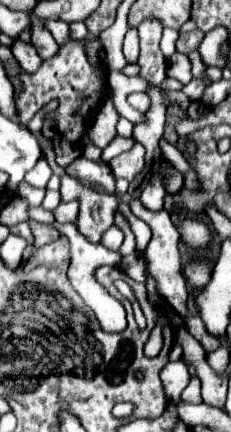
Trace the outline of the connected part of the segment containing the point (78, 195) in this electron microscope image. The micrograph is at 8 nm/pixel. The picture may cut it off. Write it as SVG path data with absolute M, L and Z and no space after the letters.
M41 131L36 137L52 171L60 176L61 199L63 201L79 201L79 215L75 221L79 233L89 243L101 243L103 233L113 225L113 213L117 209L115 197L95 193L91 189L79 185L75 179L69 181L69 175L55 161L56 154L52 141L46 139Z

